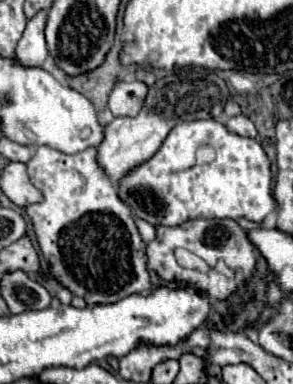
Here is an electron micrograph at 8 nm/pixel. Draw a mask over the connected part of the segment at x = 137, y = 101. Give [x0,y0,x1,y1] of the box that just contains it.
[108,80,148,116]

